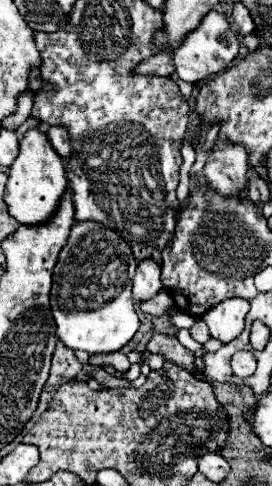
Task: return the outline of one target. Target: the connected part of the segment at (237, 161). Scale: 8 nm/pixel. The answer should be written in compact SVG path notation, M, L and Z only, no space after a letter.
M217 140L209 152L203 174L211 188L223 196L239 196L247 186L249 162L241 144Z

